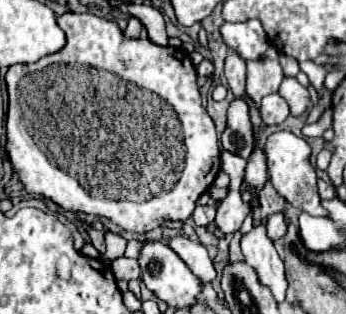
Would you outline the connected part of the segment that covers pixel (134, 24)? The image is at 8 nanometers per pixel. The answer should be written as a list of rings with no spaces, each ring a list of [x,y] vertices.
[[[131,17],[131,19],[129,19],[129,25],[127,25],[127,29],[123,31],[123,35],[125,35],[127,39],[139,39],[139,37],[141,37],[141,31],[143,31],[143,25],[141,25],[141,21],[139,21],[137,17]]]

